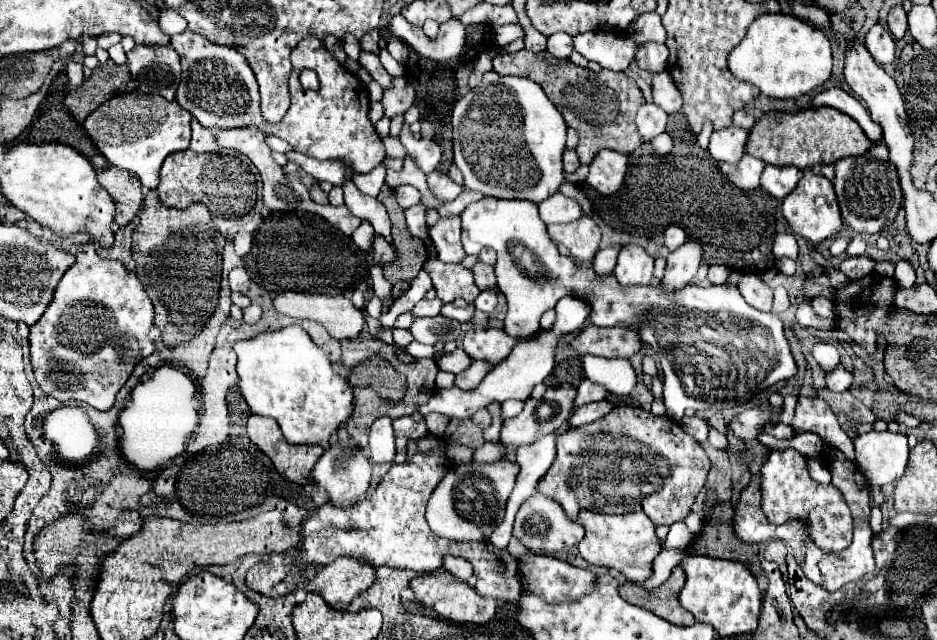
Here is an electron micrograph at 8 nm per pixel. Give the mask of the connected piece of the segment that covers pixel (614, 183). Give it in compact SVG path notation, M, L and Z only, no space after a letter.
M600 150L590 164L586 182L604 196L614 194L622 188L626 166L628 166L626 154L614 150Z

